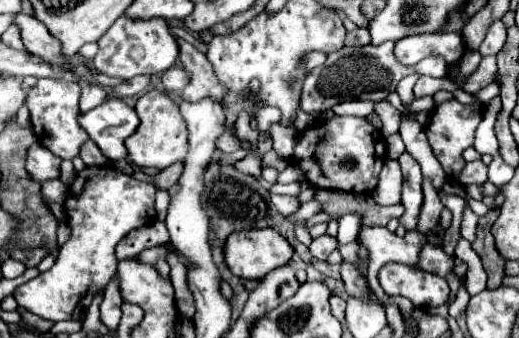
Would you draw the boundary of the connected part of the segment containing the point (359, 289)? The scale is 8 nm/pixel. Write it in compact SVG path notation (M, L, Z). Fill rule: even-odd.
M342 261L342 265L340 265L340 275L342 275L342 281L344 281L344 285L346 285L348 295L364 295L364 293L366 293L364 279L360 277L360 273L356 271L356 267L354 267L352 263Z

